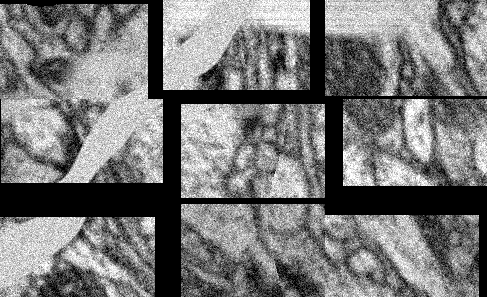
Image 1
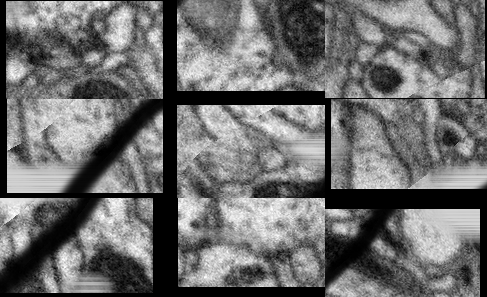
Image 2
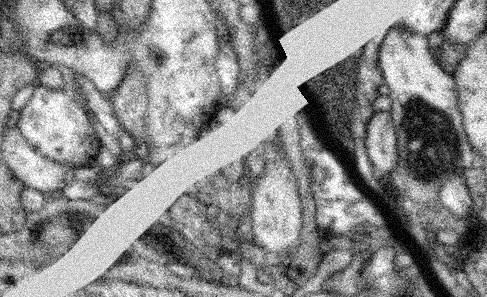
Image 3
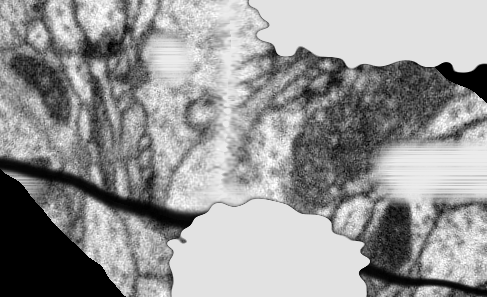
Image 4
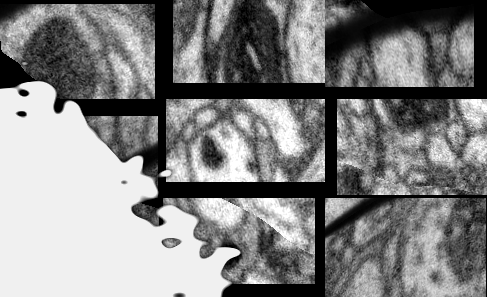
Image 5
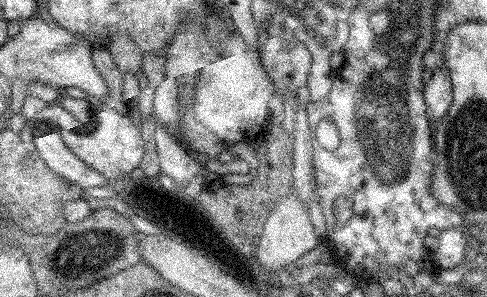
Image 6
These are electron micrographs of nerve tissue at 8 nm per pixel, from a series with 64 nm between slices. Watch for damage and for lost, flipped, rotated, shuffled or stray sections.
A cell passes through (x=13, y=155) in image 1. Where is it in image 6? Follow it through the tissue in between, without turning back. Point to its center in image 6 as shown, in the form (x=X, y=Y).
(x=59, y=159)

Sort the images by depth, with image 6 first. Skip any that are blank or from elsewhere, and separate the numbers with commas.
6, 2, 5, 3, 4, 1

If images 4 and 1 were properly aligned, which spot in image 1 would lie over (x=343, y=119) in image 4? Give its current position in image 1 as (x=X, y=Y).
(x=330, y=59)

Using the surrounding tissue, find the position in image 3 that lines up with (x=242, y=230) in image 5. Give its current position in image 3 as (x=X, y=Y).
(x=303, y=247)

